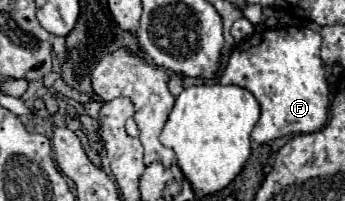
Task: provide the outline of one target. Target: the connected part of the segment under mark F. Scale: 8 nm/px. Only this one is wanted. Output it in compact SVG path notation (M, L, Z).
M276 28L276 30L264 30L264 32L254 32L252 38L242 42L230 56L222 76L220 84L234 84L240 88L246 88L254 94L258 100L262 114L258 124L252 130L252 140L256 144L266 144L282 134L308 134L320 130L328 122L328 84L324 76L324 64L320 60L320 44L322 36L316 30L310 28Z

